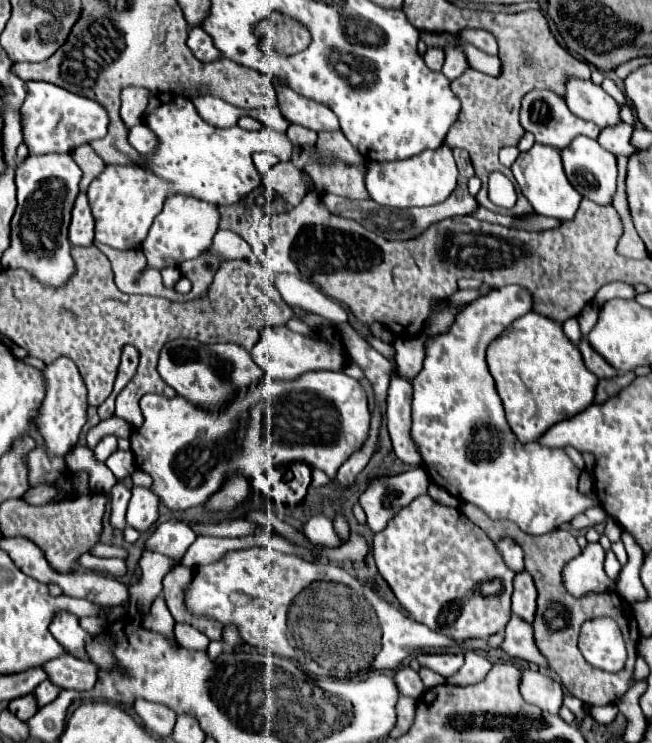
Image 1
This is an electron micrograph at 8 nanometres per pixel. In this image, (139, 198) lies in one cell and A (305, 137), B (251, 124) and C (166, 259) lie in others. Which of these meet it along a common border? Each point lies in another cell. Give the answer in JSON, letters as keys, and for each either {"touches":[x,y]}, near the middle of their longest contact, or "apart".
{"A":{"touches":[290,140]},"B":{"touches":[250,130]},"C":{"touches":[164,203]}}

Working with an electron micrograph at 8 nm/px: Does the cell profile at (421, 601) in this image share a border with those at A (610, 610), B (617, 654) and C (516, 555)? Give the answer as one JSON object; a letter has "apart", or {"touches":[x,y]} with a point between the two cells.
{"A":{"touches":[477,525]},"B":"apart","C":{"touches":[503,559]}}

